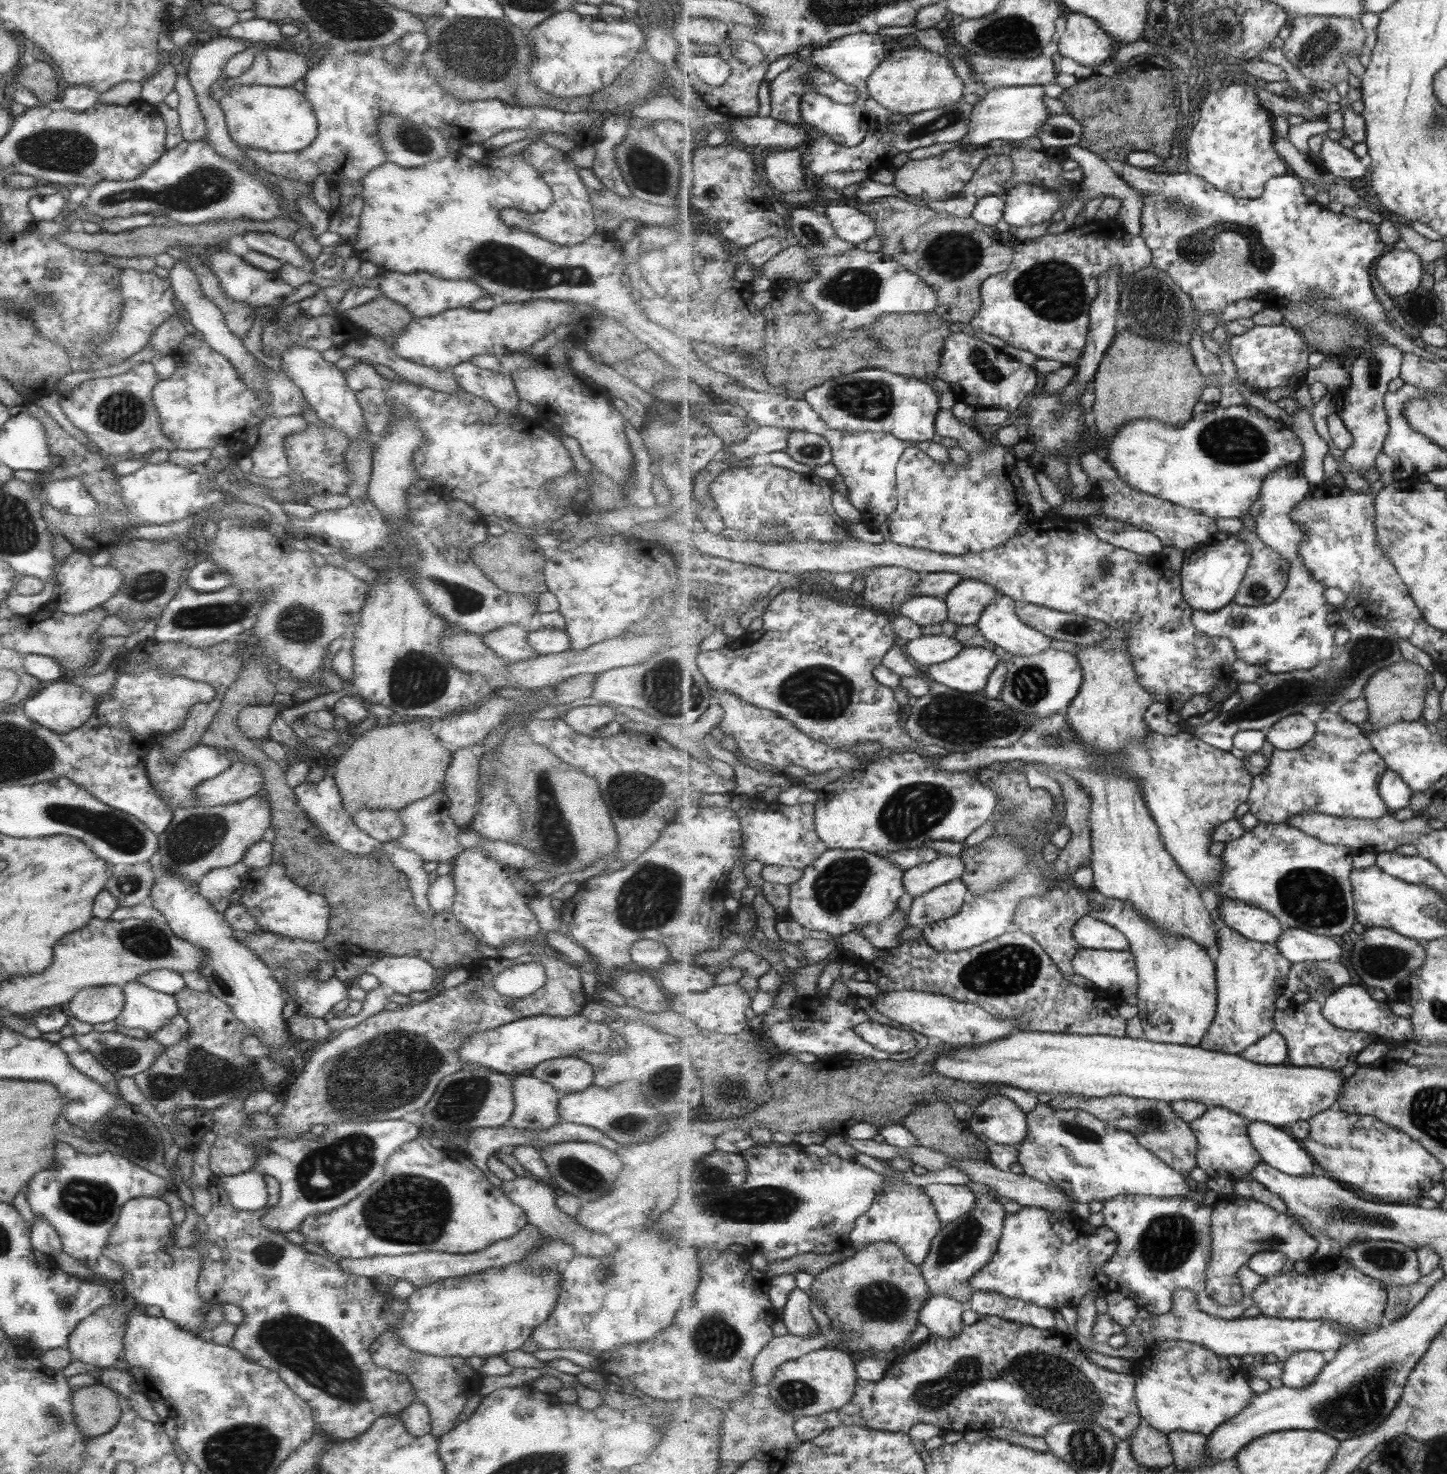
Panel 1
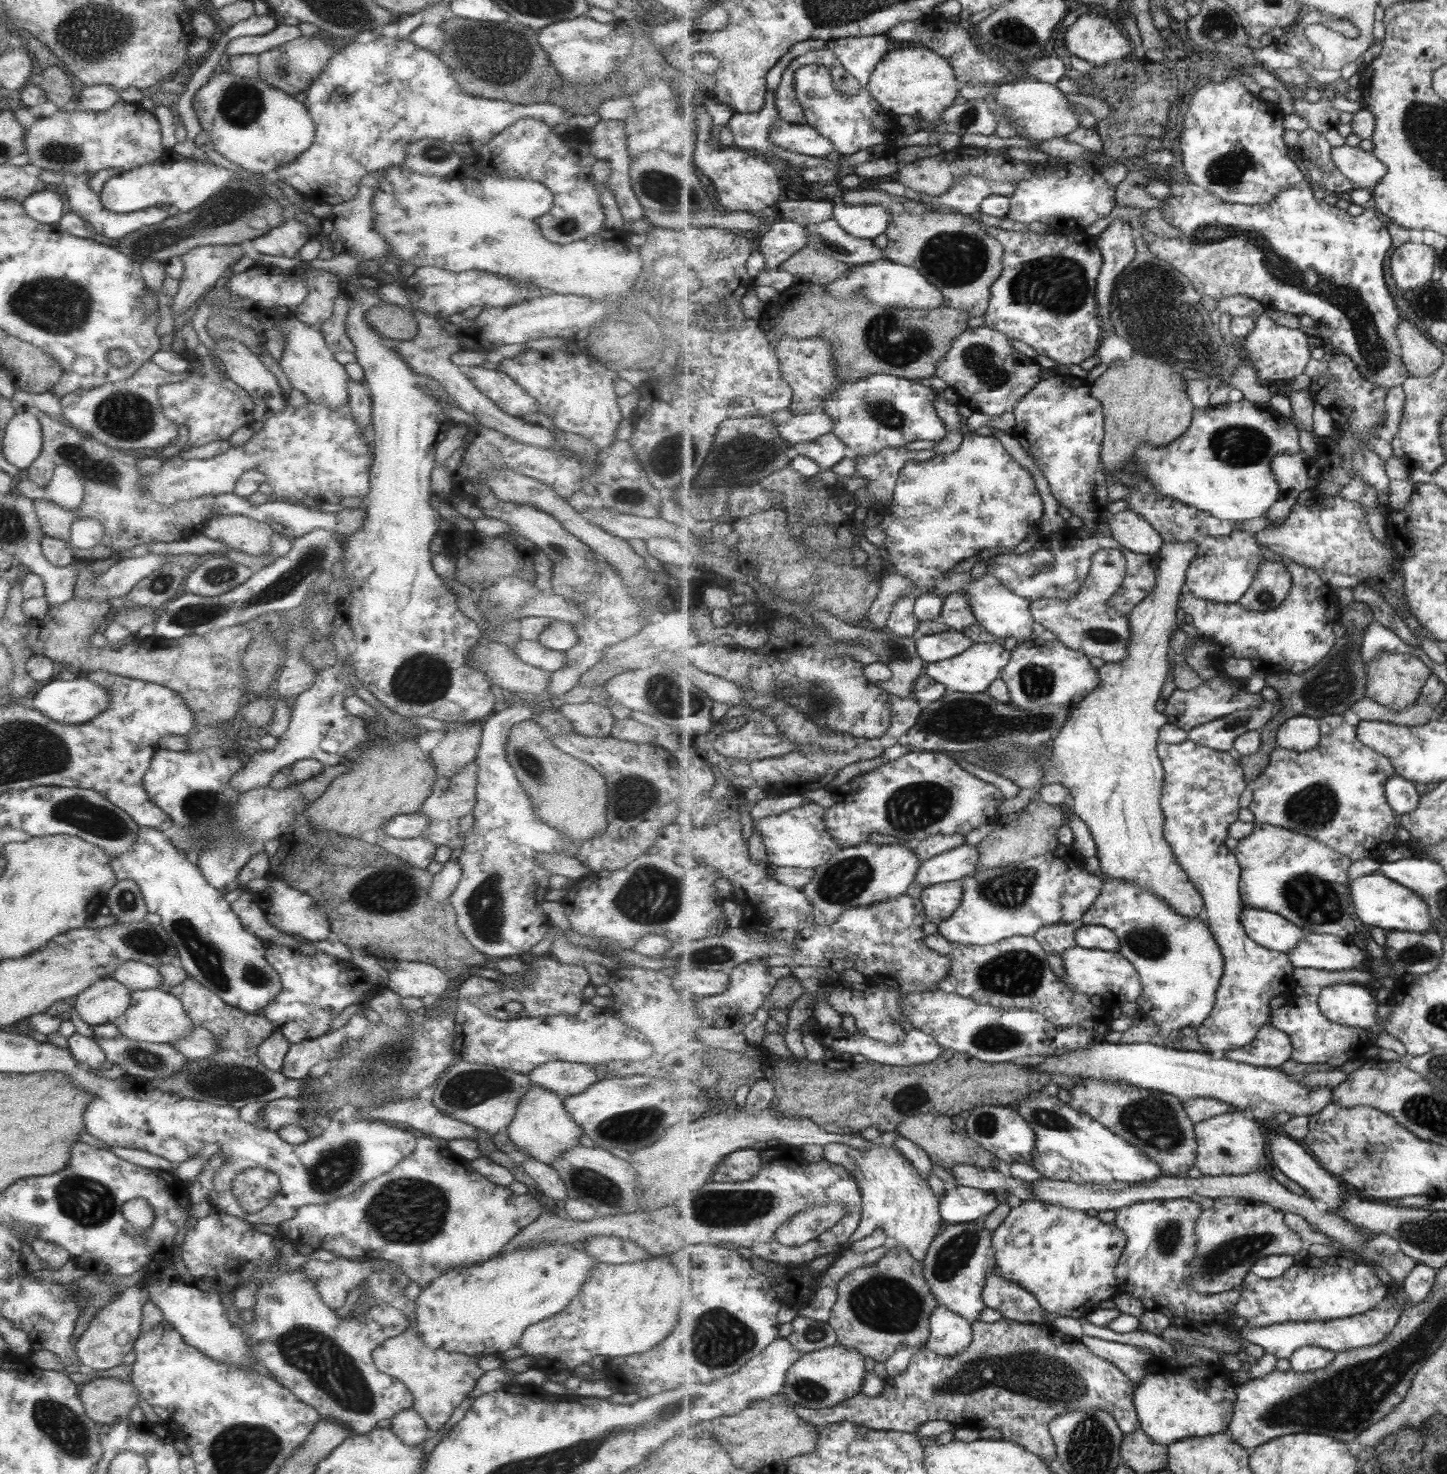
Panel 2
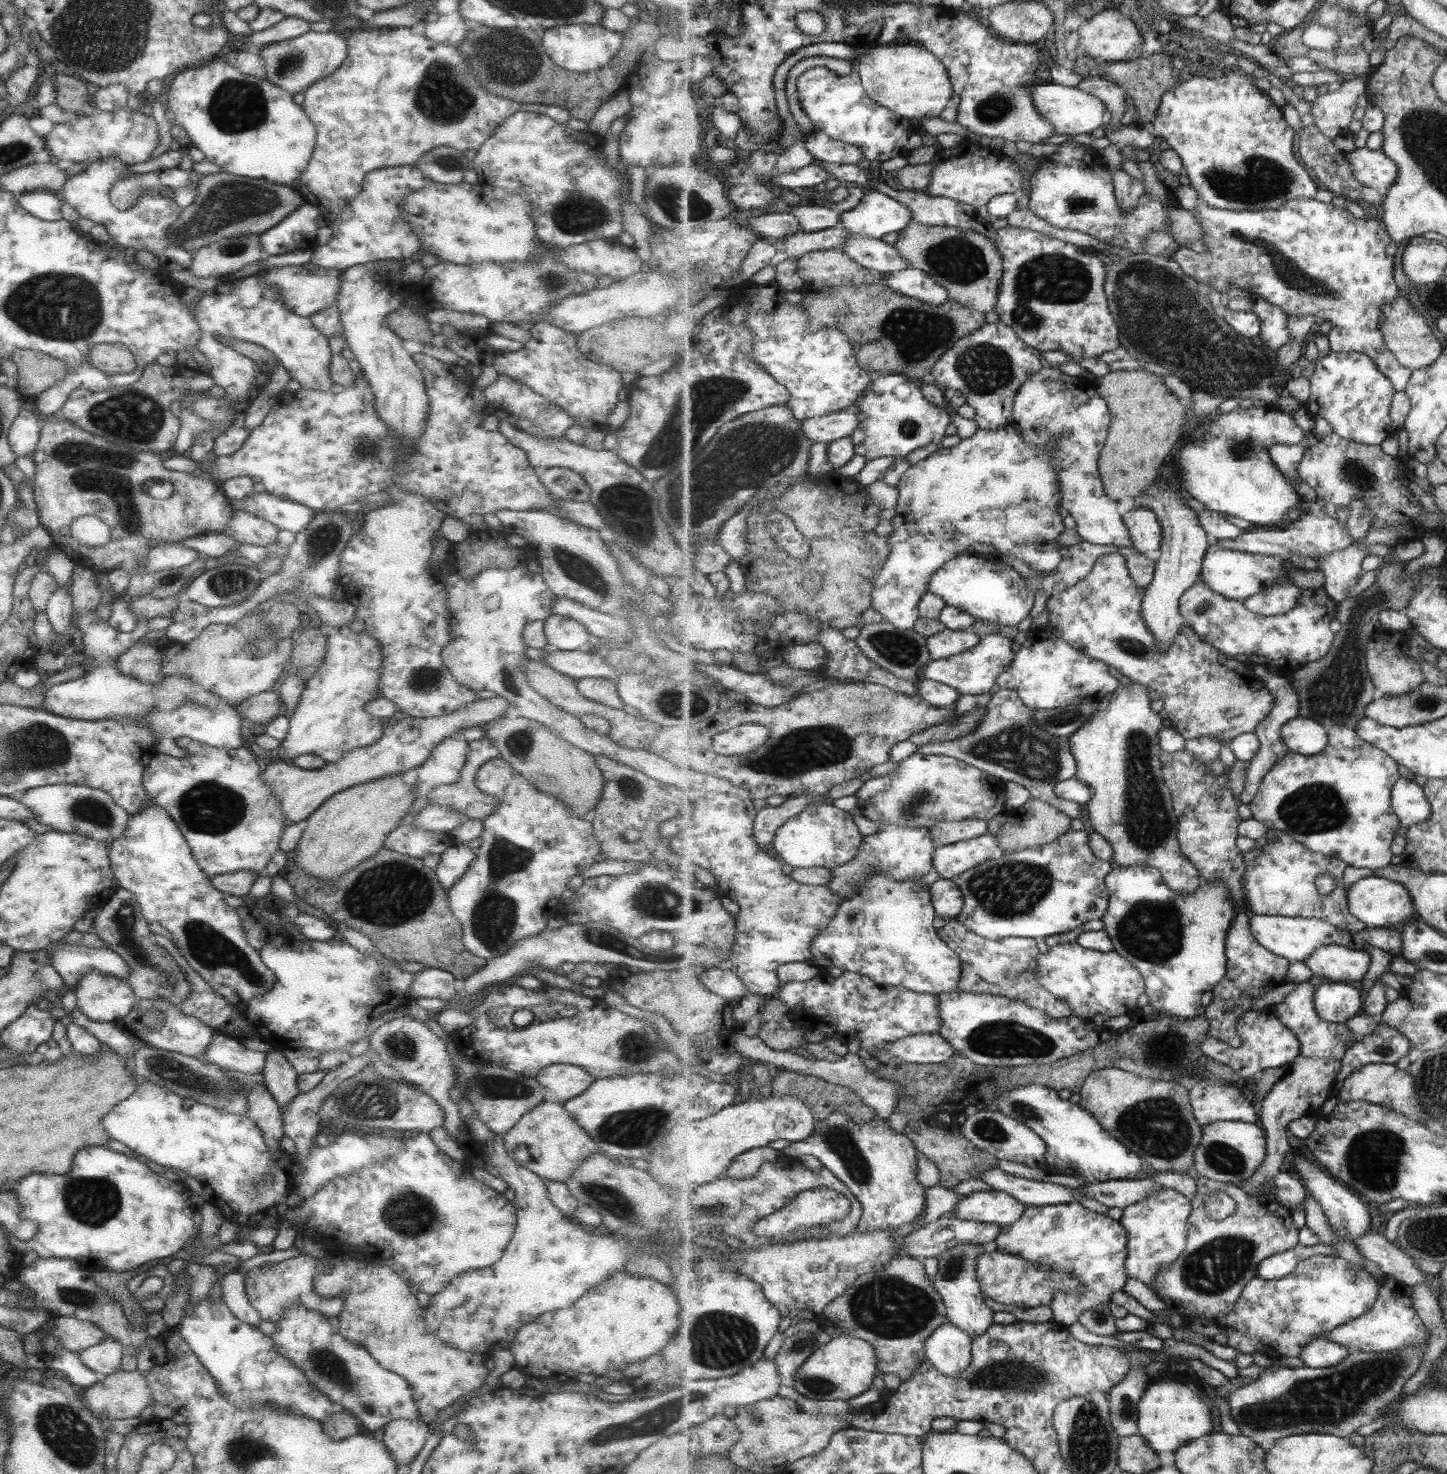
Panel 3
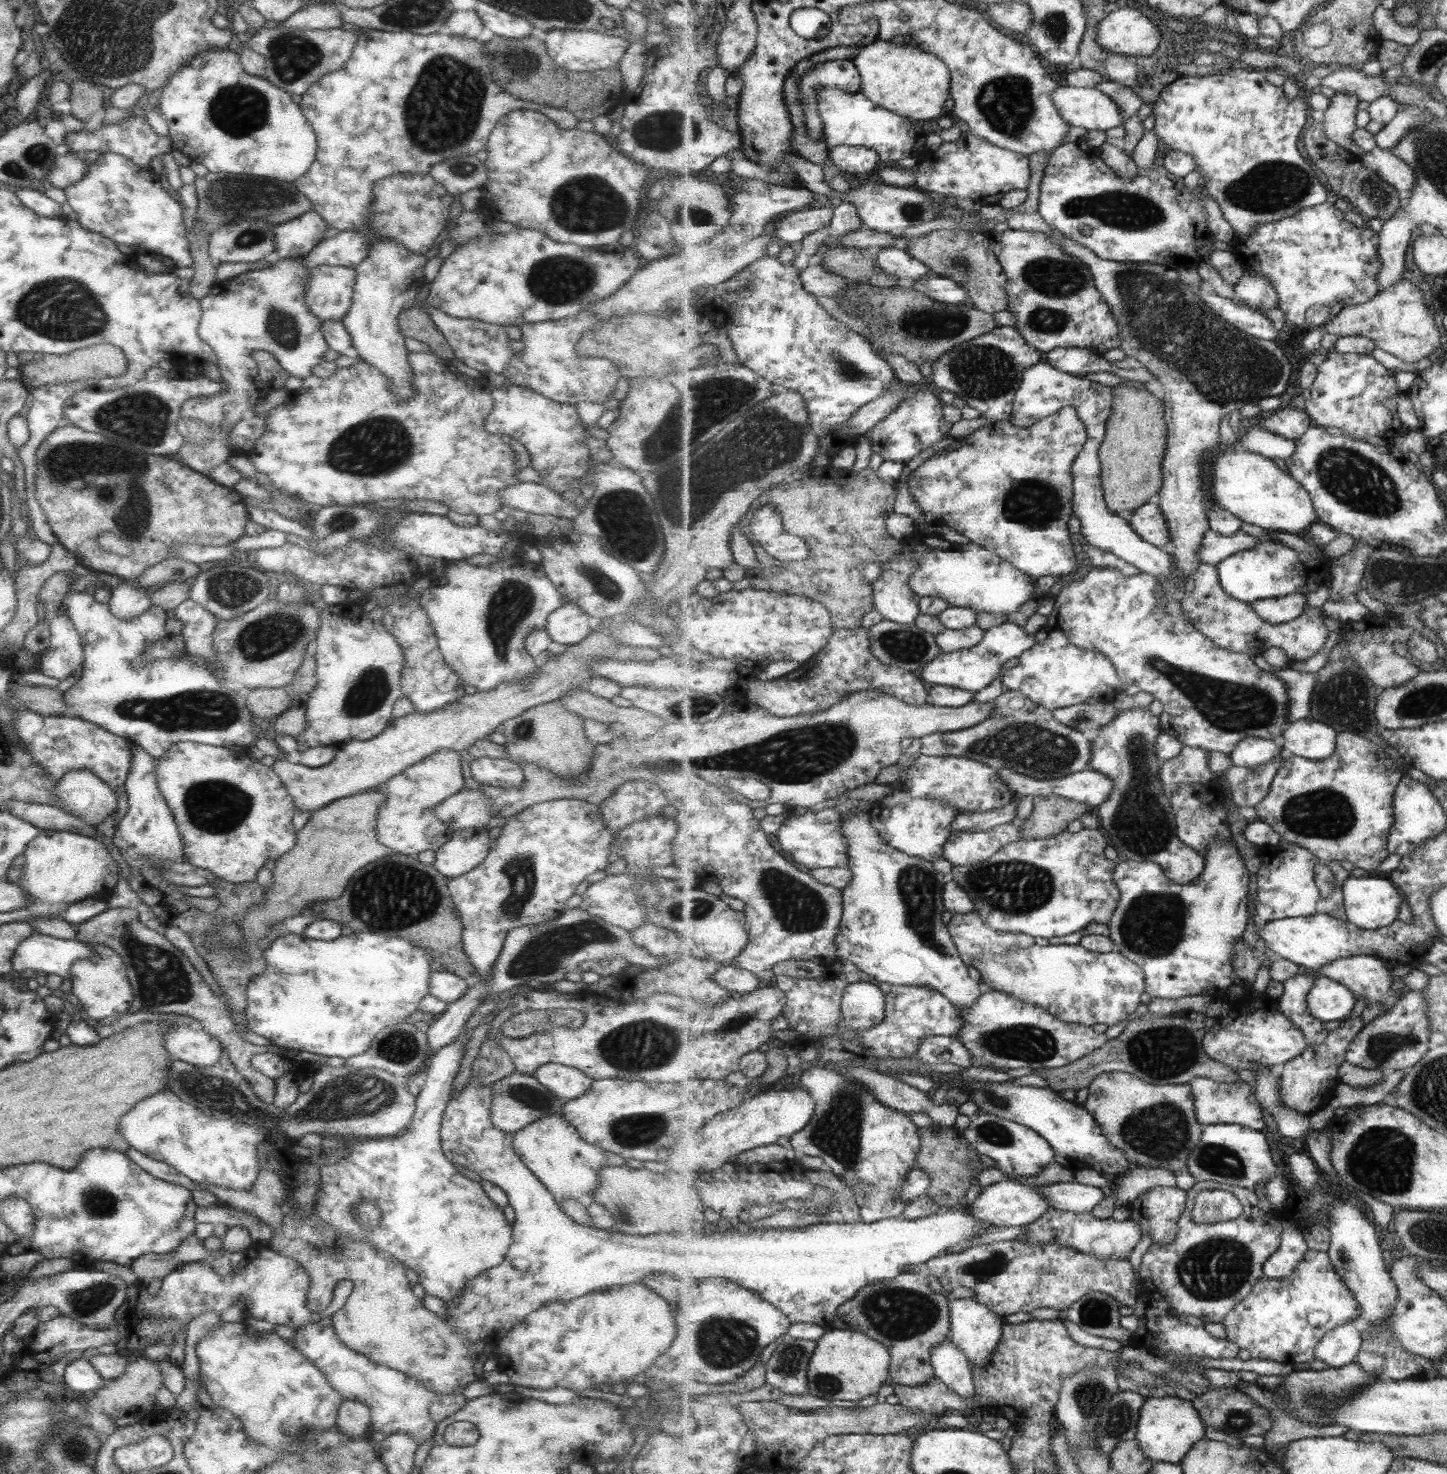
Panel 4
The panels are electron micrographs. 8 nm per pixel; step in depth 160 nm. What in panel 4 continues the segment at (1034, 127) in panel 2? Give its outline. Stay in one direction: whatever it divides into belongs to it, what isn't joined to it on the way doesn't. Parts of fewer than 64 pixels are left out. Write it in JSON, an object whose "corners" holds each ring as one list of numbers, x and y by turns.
{"corners":[[1061,85,1053,94,1055,106,1071,127,1106,131,1121,126,1123,115,1102,90]]}

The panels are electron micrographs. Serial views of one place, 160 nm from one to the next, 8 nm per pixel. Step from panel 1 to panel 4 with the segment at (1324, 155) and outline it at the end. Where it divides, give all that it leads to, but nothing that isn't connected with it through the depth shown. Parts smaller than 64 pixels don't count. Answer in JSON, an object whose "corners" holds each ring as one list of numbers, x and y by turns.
{"corners":[[1375,147,1370,151,1365,151,1361,155,1358,167,1376,172,1398,190,1404,201,1408,196,1410,197,1409,192,1418,181,1415,170,1409,166,1408,162,1393,154,1391,149]]}

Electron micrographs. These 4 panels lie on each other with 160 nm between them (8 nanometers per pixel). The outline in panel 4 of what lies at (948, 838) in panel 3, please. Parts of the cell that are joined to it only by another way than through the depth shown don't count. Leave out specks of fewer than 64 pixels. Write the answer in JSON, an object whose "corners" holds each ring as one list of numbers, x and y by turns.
{"corners":[[1017,798,1007,807,992,812,967,812,961,813,953,825,953,833,957,832,987,832,997,826,1008,824,1017,816]]}

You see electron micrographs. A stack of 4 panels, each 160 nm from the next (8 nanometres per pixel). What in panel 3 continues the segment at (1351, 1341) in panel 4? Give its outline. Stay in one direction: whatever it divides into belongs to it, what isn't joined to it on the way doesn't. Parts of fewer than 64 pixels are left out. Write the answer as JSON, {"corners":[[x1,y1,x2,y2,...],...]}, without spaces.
{"corners":[[1319,1338,1303,1350,1300,1359,1307,1367,1327,1368,1344,1361,1351,1353,1347,1347,1343,1347,1339,1343]]}

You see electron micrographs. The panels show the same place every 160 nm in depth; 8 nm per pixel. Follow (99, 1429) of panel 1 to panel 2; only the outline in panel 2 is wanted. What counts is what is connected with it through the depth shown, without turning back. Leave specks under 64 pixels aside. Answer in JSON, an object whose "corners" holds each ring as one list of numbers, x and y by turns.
{"corners":[[97,1377,83,1384,78,1399,87,1418,104,1429,126,1419,131,1407,138,1403,136,1395,131,1383]]}

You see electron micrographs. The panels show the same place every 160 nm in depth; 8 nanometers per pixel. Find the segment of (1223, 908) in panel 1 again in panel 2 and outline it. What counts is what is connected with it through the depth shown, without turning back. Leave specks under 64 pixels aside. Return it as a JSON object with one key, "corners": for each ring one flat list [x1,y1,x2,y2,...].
{"corners":[[1245,906,1241,919,1247,935,1267,949,1288,953,1303,942,1310,932,1282,914]]}

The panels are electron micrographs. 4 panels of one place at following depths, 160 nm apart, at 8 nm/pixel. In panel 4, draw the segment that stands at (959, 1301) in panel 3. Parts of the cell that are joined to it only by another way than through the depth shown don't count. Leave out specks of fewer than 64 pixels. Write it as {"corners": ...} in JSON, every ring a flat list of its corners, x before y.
{"corners":[[959,1298,950,1302,950,1314,950,1340,961,1348,961,1352,967,1354,972,1368,990,1365,990,1359,995,1356,999,1342,1003,1340,1003,1325,1006,1325,1004,1318,971,1298]]}

